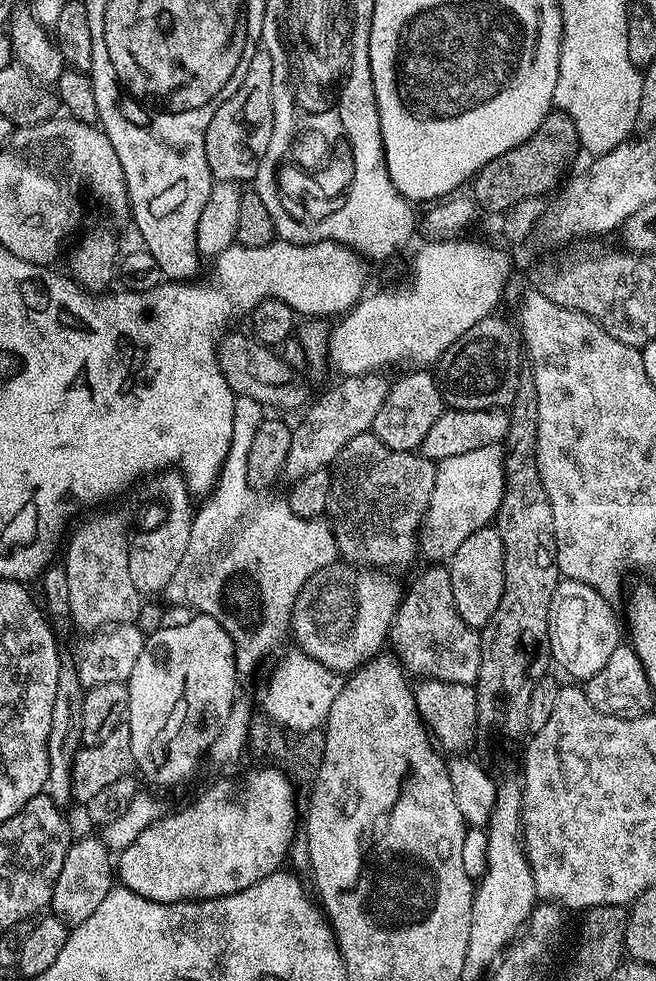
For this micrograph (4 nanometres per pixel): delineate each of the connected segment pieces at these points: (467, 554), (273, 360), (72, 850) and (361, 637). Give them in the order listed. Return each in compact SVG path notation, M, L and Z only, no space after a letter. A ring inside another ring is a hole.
M495 527L474 530L458 550L454 550L446 567L450 574L450 586L454 590L454 606L458 606L458 614L462 614L462 622L471 628L483 629L490 622L494 610L498 610L498 602L502 602L504 589L504 551L502 538Z
M229 331L219 341L218 355L220 369L236 396L254 398L254 402L272 408L296 408L309 403L308 388L296 377L296 372L280 356L275 356L273 349L260 343L255 336Z
M99 835L73 839L72 845L68 847L66 862L62 862L62 870L54 882L51 911L69 926L86 922L86 918L98 910L113 886L114 856L103 839Z
M336 562L317 572L304 589L292 607L292 622L290 625L291 639L296 639L295 647L310 658L322 662L327 668L333 668L341 674L351 674L361 664L372 659L381 651L380 648L389 639L392 630L392 620L396 616L396 607L400 605L402 595L401 585L396 585L384 570L357 570L344 562Z

